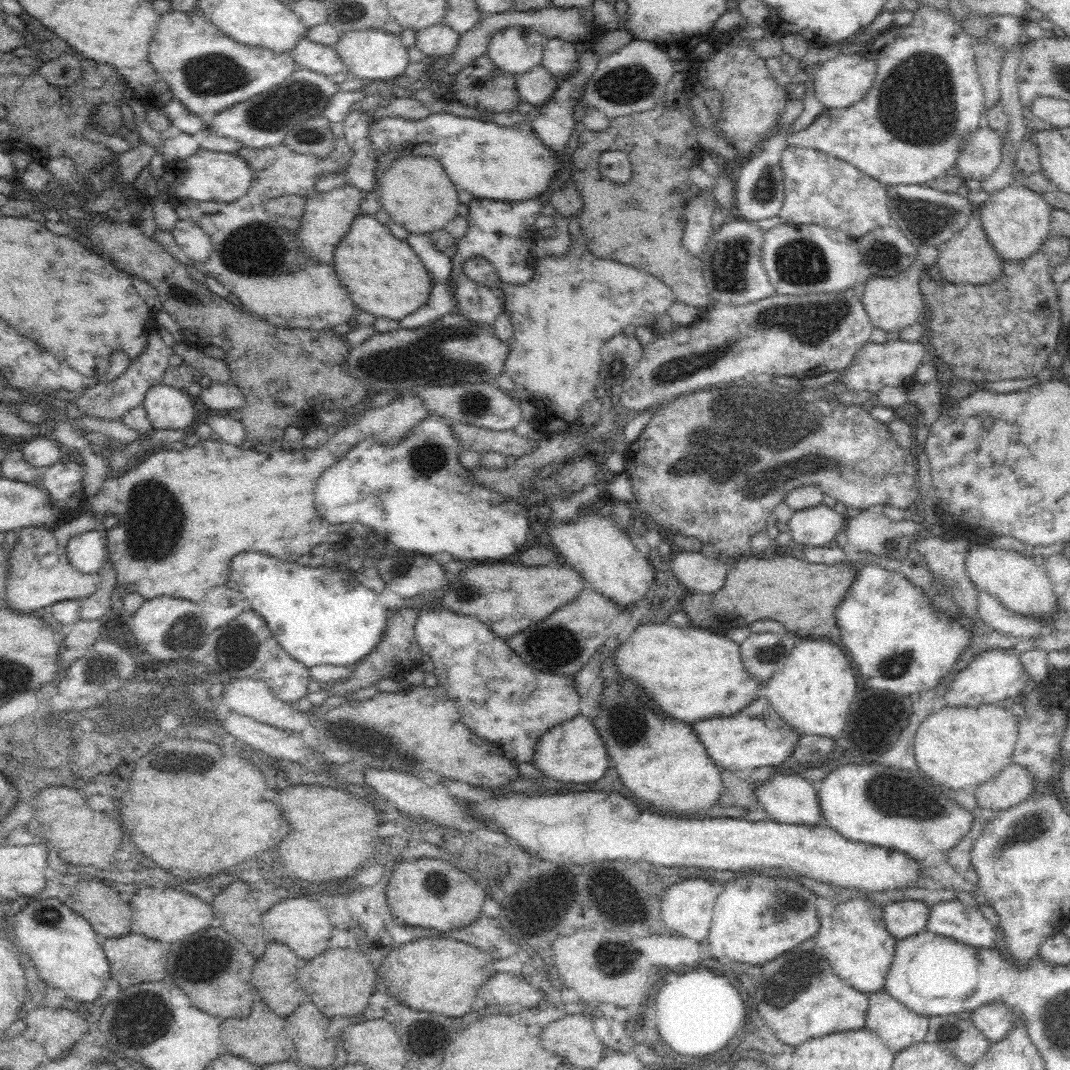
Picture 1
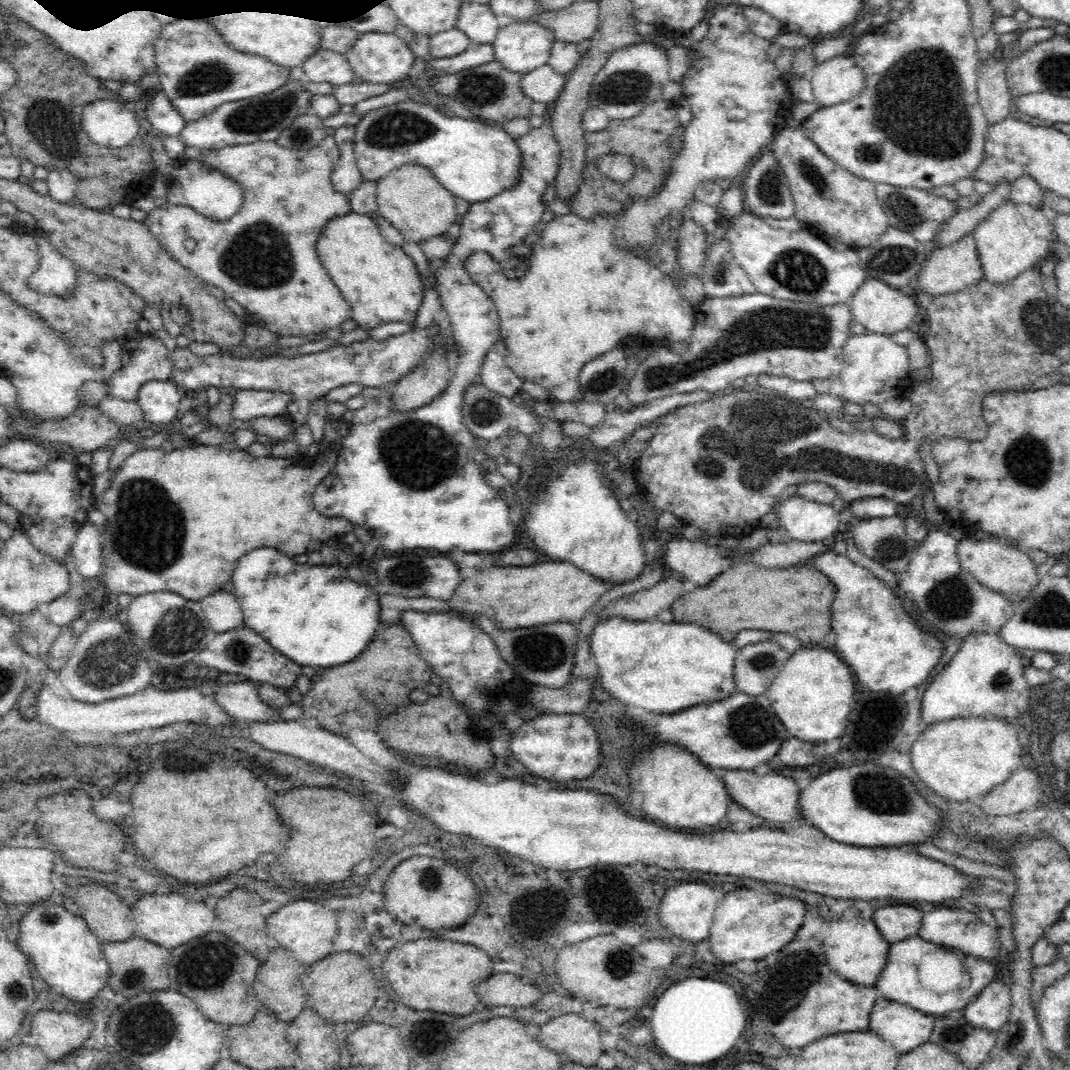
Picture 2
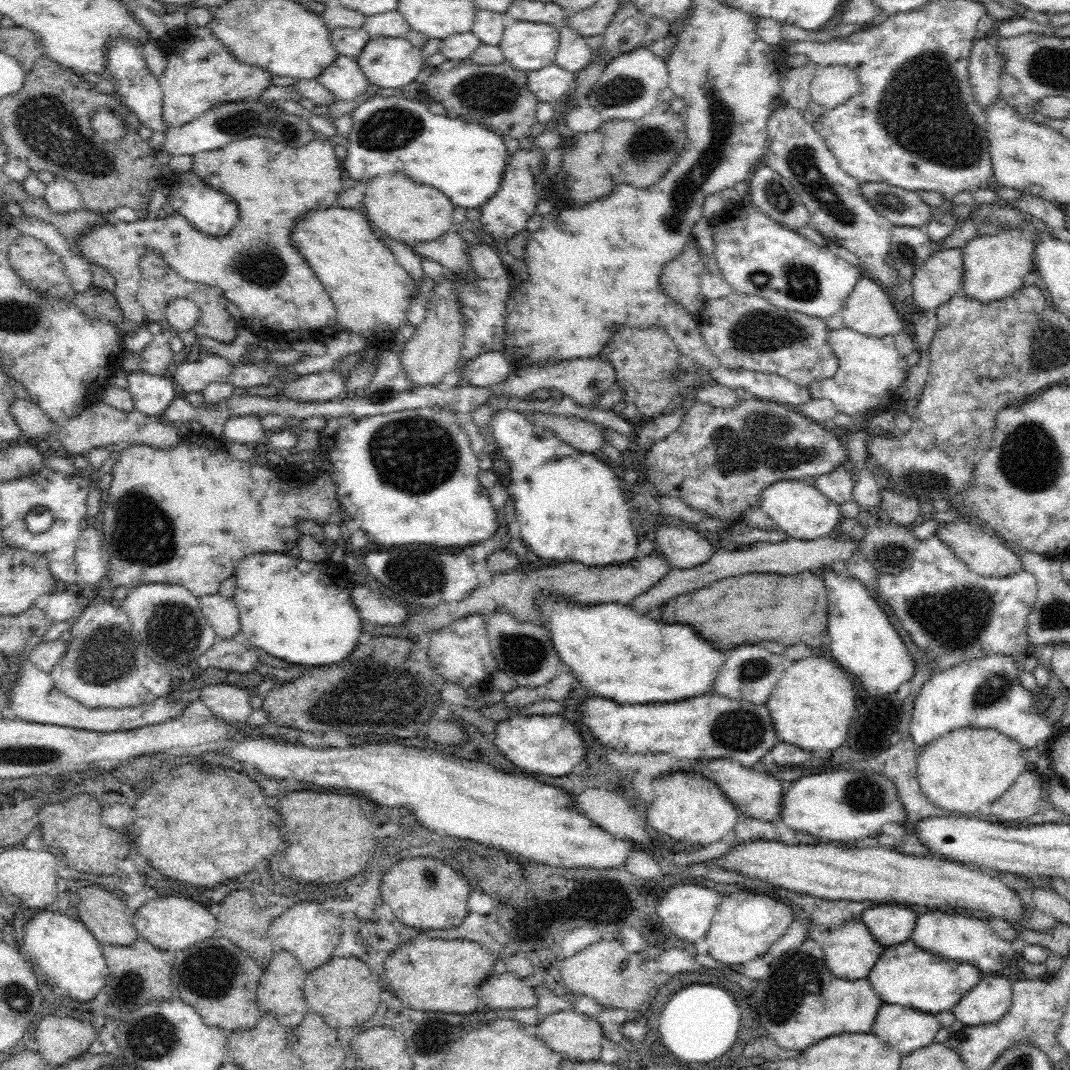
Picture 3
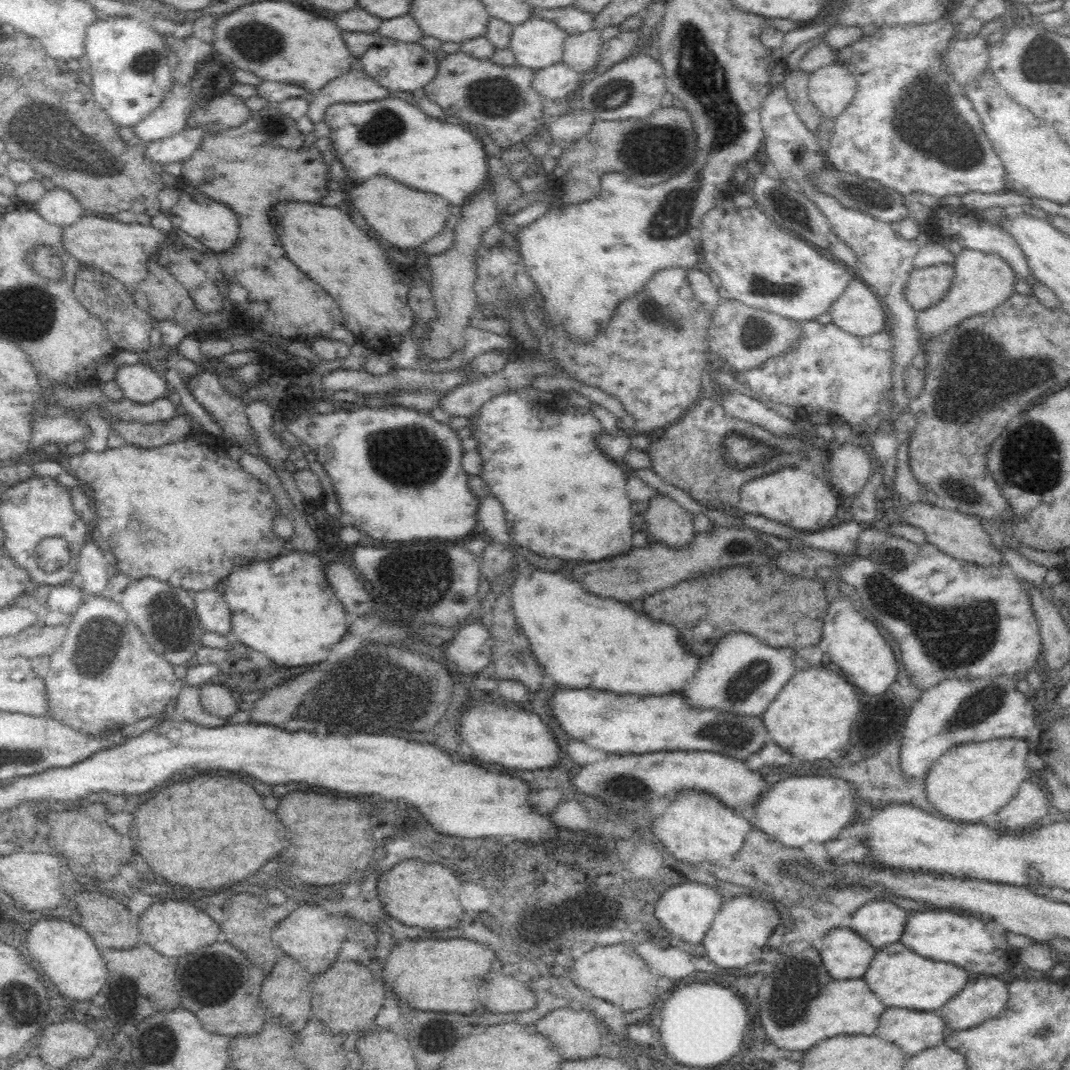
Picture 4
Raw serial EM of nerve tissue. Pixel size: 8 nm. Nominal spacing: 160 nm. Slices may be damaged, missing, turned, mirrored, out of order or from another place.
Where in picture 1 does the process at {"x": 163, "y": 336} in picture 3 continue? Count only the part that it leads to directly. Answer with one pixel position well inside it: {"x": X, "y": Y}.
{"x": 111, "y": 400}

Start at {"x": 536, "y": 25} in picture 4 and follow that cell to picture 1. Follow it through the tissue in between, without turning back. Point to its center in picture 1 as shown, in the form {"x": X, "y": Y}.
{"x": 517, "y": 50}

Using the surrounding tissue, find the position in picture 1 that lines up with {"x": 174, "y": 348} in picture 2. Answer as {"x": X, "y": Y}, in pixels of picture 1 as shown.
{"x": 174, "y": 348}

